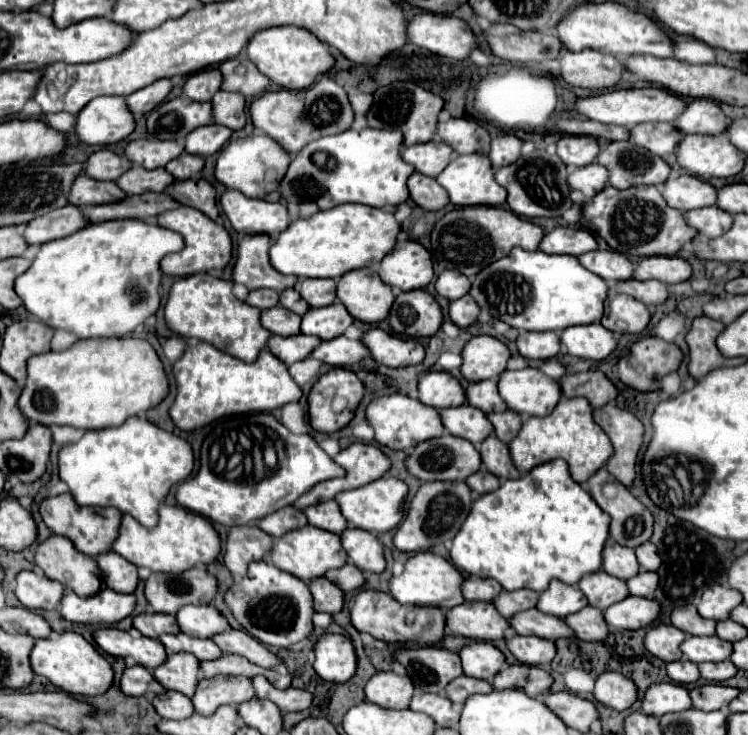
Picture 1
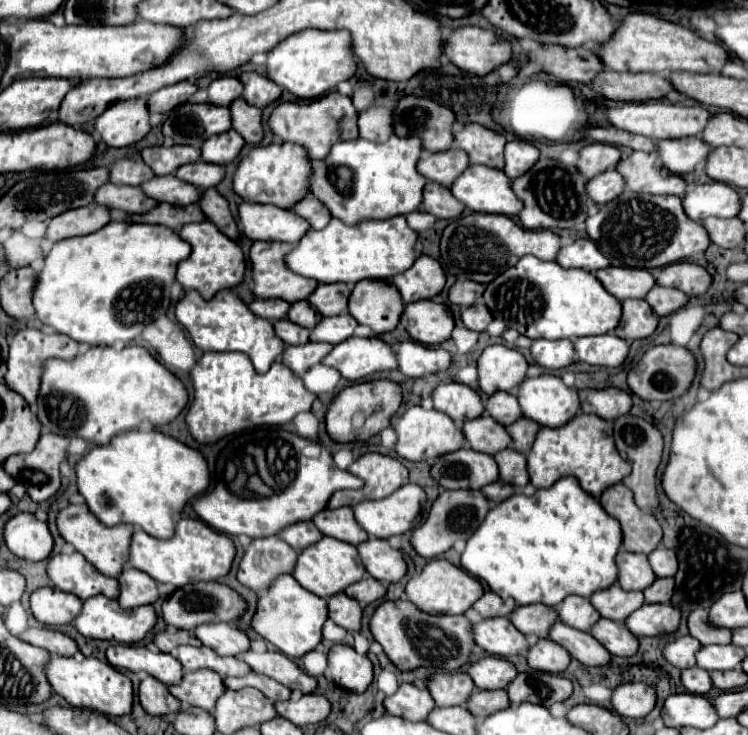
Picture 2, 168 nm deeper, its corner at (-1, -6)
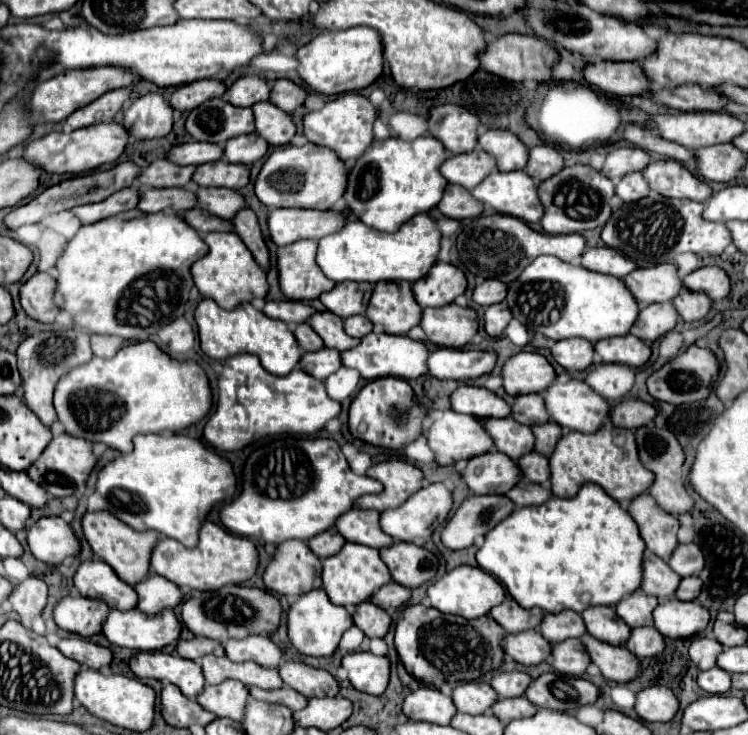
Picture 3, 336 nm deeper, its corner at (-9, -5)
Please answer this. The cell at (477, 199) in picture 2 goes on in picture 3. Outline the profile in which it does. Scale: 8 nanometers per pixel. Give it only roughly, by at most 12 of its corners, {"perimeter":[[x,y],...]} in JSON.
{"perimeter":[[491,172],[473,196],[499,214],[539,222],[535,180]]}

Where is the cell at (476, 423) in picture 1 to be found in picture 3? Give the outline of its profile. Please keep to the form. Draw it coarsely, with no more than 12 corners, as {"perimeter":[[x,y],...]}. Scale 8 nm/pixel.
{"perimeter":[[489,418],[495,448],[513,460],[535,448],[531,428]]}

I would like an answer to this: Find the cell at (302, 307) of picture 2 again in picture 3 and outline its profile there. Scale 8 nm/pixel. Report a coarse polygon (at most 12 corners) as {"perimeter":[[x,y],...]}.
{"perimeter":[[317,312],[309,324],[327,348],[351,350],[359,338],[347,336],[343,320]]}

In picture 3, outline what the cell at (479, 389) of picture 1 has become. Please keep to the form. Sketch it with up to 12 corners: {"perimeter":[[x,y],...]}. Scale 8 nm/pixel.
{"perimeter":[[541,394],[515,398],[517,422],[535,426],[549,422]]}

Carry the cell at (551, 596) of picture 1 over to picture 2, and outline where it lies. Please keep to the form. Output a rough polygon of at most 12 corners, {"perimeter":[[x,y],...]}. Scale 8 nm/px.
{"perimeter":[[565,597],[557,605],[559,619],[587,631],[601,615],[585,597]]}

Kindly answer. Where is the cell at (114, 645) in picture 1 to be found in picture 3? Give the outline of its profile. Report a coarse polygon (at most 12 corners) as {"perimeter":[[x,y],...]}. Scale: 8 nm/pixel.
{"perimeter":[[139,652],[137,678],[175,684],[187,698],[205,688],[201,666],[165,652]]}

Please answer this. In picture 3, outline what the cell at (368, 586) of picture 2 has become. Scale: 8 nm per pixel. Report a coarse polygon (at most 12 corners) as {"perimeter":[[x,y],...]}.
{"perimeter":[[389,582],[371,602],[383,610],[397,610],[411,598],[409,588]]}

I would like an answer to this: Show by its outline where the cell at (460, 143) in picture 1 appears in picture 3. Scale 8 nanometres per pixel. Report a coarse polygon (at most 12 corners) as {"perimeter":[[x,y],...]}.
{"perimeter":[[489,130],[479,146],[501,172],[525,170],[529,148],[509,130]]}

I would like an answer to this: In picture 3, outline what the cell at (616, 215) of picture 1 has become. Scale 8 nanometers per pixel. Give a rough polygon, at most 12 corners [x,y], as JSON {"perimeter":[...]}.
{"perimeter":[[661,194],[623,204],[603,242],[639,266],[719,256],[725,224]]}

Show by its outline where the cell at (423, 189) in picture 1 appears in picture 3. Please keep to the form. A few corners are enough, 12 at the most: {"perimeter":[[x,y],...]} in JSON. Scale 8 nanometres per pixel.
{"perimeter":[[457,184],[445,188],[439,212],[463,220],[477,218],[483,202]]}

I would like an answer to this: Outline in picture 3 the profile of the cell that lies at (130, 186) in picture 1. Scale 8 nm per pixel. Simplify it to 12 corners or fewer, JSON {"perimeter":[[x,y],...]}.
{"perimeter":[[195,188],[199,208],[233,220],[245,198],[229,188]]}

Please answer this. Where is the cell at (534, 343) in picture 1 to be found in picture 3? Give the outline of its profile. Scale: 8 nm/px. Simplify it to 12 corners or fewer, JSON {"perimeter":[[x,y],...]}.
{"perimeter":[[585,338],[553,342],[555,362],[565,370],[587,370],[595,344]]}

